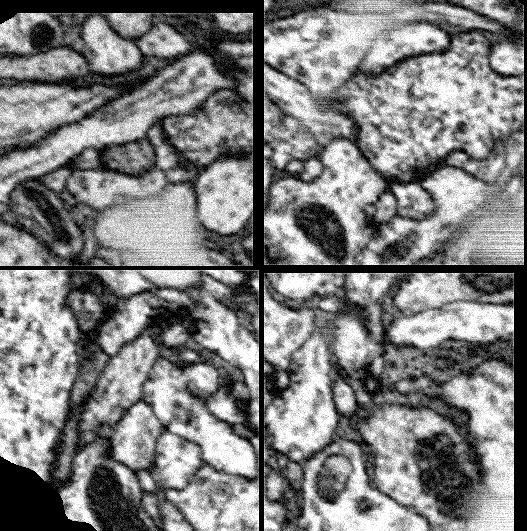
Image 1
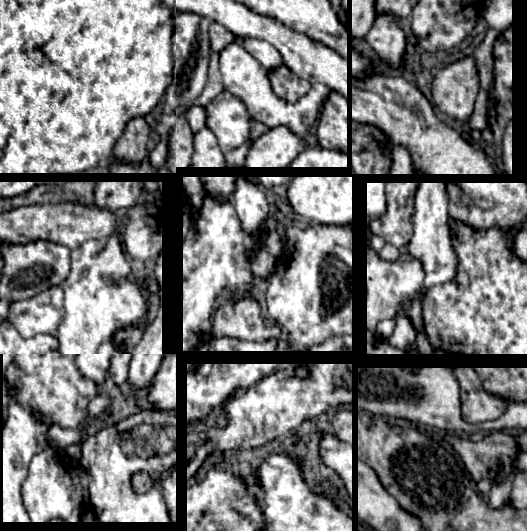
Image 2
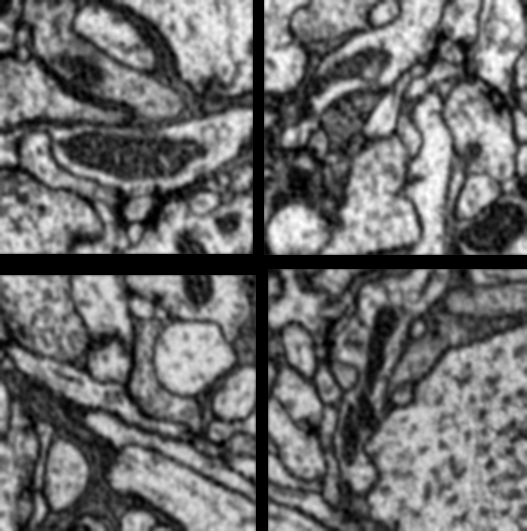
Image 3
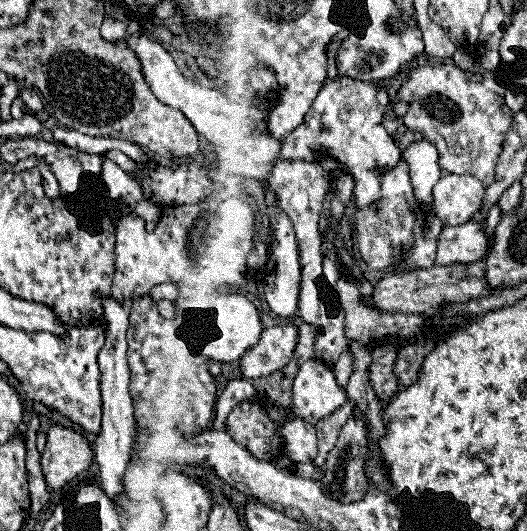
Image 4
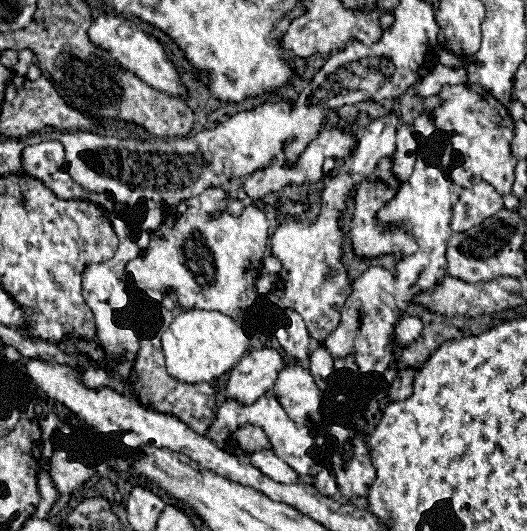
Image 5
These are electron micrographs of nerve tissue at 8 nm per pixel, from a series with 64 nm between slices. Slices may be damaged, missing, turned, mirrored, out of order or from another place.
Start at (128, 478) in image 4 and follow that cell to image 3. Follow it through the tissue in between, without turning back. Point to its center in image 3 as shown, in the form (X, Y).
(136, 525)

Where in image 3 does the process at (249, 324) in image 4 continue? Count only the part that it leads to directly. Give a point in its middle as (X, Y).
(190, 356)

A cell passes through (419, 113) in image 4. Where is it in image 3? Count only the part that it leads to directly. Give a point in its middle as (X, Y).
(477, 116)

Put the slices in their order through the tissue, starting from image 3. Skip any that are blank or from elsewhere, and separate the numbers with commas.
3, 5, 2, 1, 4

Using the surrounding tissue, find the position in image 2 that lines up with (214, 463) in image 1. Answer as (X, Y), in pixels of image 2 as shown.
(66, 346)

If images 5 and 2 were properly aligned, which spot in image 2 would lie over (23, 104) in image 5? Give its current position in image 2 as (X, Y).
(496, 459)

